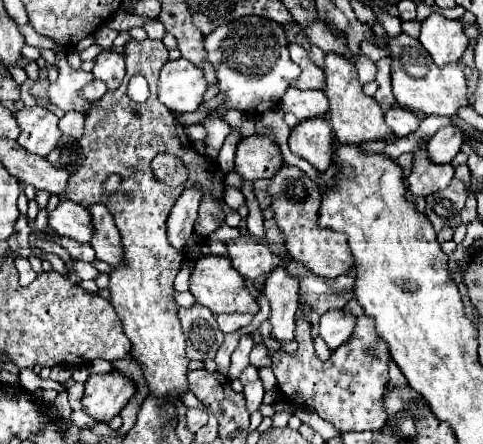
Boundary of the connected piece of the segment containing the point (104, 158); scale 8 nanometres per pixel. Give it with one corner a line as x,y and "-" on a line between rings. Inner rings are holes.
128,41
122,55
126,59
126,75
122,85
114,93
106,93
100,101
96,101
86,115
86,131
84,137
78,141
86,155
86,161
70,179
68,199
82,207
102,203
110,209
116,221
126,251
126,267
114,267
110,273
110,303
124,325
126,337
132,341
130,355
142,367
150,387
150,395
162,401
164,413
168,417
174,417
176,407
172,401
168,401
168,395
180,399
180,393
188,391
188,357
184,353
186,343
178,319
178,305
172,299
174,277
184,257
166,239
166,219
182,189
172,189
156,181
150,171
150,161
160,151
174,151
174,155
178,155
190,169
190,179
186,185
198,187
204,193
194,231
208,237
224,223
226,215
212,197
212,179
216,173
214,163
194,151
184,127
176,123
170,109
166,109
166,105
162,105
156,95
158,73
168,61
168,49
162,41
-
132,75
146,77
150,85
150,99
146,103
134,103
128,97
126,87
-
112,173
122,177
122,185
118,187
116,195
106,195
102,183

